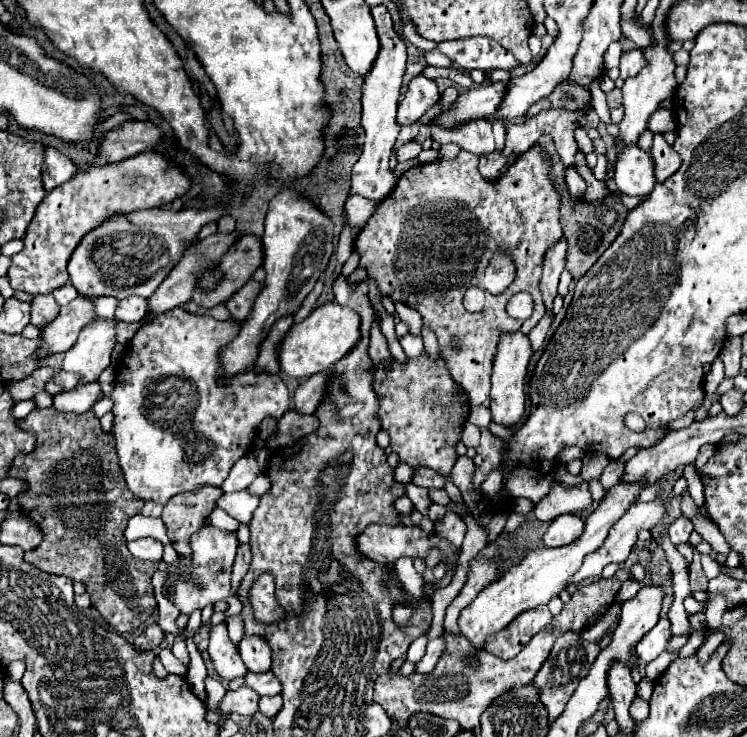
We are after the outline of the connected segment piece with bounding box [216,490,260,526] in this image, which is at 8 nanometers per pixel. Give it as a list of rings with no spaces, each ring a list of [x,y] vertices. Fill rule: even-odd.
[[[240,490],[234,494],[224,494],[220,500],[216,502],[216,507],[226,510],[232,518],[236,518],[240,524],[250,524],[254,510],[258,508],[258,496],[250,494],[248,490]]]

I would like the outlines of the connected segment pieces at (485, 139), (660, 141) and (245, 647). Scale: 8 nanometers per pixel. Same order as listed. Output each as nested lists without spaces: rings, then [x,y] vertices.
[[[474,120],[460,126],[458,130],[446,130],[446,132],[440,126],[432,124],[430,132],[432,132],[432,140],[440,144],[454,142],[462,150],[472,152],[476,156],[484,156],[484,152],[494,152],[494,136],[488,120]]]
[[[656,134],[656,136],[654,136],[654,144],[652,144],[650,152],[652,152],[654,164],[656,164],[656,180],[658,180],[658,182],[664,182],[664,180],[668,180],[674,172],[678,172],[678,168],[680,168],[680,164],[682,164],[680,154],[674,152],[674,148],[666,144],[666,140],[664,140],[662,134]]]
[[[244,636],[238,644],[244,664],[250,672],[268,672],[272,662],[272,650],[262,636]]]

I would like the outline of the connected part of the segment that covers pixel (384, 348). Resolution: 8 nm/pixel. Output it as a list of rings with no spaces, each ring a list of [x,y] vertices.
[[[376,322],[374,326],[372,326],[372,332],[370,332],[370,358],[372,358],[372,362],[386,362],[388,358],[390,358],[390,350],[388,350],[388,342],[386,342],[386,338],[384,338],[384,334],[382,334],[382,330],[380,330],[380,324]]]

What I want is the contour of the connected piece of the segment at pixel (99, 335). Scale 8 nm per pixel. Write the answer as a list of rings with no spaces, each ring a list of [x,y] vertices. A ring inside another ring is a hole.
[[[116,318],[108,320],[96,320],[94,324],[88,324],[80,336],[78,342],[64,354],[62,370],[68,372],[80,372],[82,384],[94,382],[100,372],[110,364],[116,340]]]

